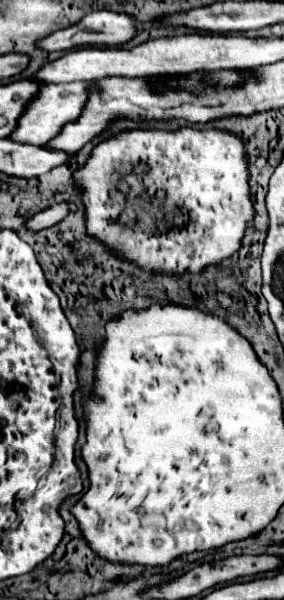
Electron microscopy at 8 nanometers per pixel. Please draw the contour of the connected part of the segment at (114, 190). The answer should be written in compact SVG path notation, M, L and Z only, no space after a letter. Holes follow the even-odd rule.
M180 128L176 132L122 132L98 144L86 166L78 170L74 178L82 186L84 194L88 235L106 240L110 246L122 252L124 258L152 270L182 274L188 268L190 272L198 274L204 266L222 262L222 258L232 256L240 248L244 224L254 216L248 190L244 144L230 132L198 128ZM128 176L134 176L140 188L132 190L130 182L126 180Z

